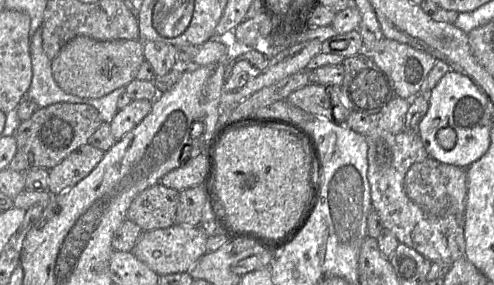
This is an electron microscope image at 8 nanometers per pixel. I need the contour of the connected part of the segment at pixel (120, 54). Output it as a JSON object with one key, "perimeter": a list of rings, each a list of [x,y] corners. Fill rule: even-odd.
{"perimeter":[[[76,36],[67,42],[51,61],[52,76],[67,94],[80,98],[101,98],[115,89],[126,87],[145,61],[143,42],[137,40],[98,41],[87,36]]]}

